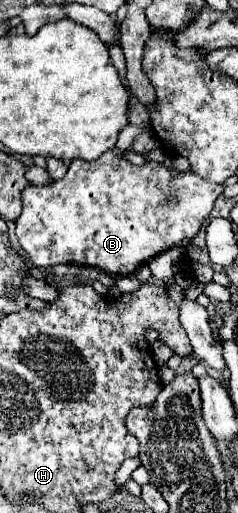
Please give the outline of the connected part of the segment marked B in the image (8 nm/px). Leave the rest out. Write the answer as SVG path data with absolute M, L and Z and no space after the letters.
M128 124L120 132L116 148L108 150L98 160L88 162L76 158L70 162L64 178L44 186L30 184L22 190L24 210L16 220L16 238L34 266L48 270L56 264L80 264L104 270L108 274L128 276L140 270L140 266L144 266L154 256L192 240L200 232L206 216L214 208L216 194L222 194L222 186L200 178L192 170L178 172L172 168L170 172L170 168L160 162L134 166L124 156L132 150L134 136L140 132L142 128Z

